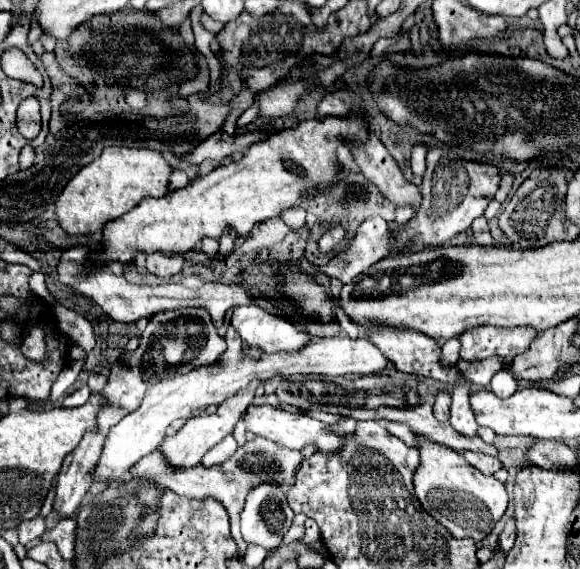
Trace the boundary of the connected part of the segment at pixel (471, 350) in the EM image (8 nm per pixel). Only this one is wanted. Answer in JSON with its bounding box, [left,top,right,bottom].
[461,326,537,362]

